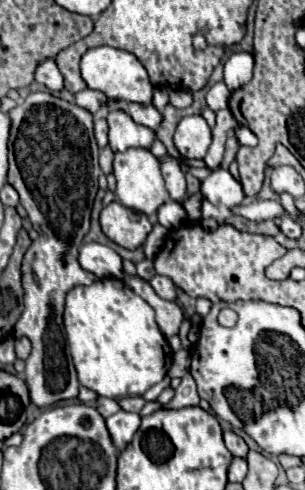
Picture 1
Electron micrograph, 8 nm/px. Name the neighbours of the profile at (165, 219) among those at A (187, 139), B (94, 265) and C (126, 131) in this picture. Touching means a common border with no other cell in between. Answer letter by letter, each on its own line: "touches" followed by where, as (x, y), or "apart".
A: apart
B: apart
C: apart

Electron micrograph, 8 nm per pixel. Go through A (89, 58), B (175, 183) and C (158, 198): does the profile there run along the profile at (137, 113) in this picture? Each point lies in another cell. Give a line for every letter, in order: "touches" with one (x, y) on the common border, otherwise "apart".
A: touches (129, 101)
B: apart
C: apart

